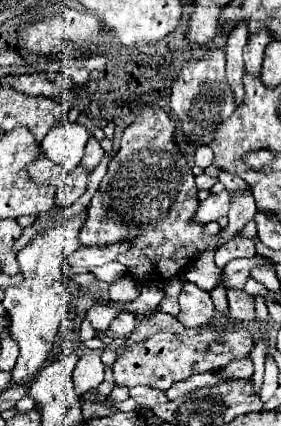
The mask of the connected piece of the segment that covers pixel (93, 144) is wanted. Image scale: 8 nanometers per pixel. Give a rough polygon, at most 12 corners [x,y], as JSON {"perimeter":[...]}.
{"perimeter":[[94,137],[88,139],[80,165],[90,173],[104,157]]}

